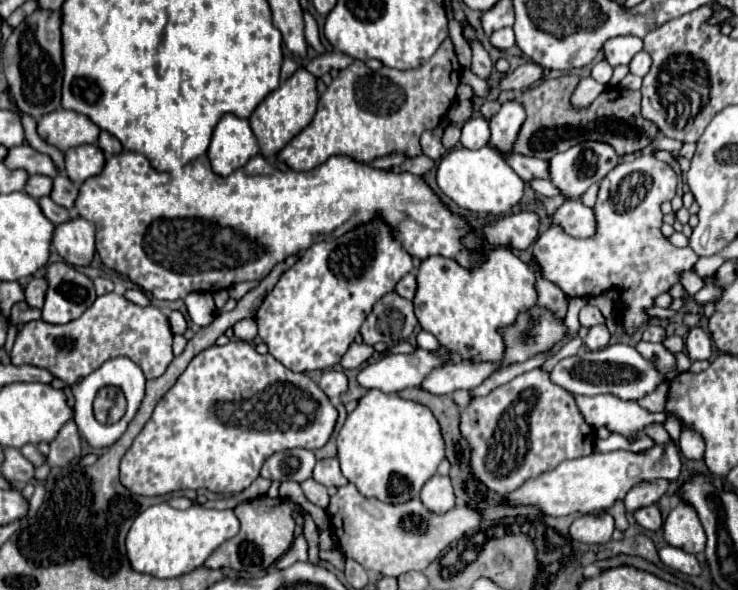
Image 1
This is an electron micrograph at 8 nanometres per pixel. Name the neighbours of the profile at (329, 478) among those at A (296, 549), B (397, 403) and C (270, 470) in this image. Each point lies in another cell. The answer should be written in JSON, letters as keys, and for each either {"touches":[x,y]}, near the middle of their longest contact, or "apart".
{"A":"apart","B":{"touches":[341,470]},"C":{"touches":[313,468]}}

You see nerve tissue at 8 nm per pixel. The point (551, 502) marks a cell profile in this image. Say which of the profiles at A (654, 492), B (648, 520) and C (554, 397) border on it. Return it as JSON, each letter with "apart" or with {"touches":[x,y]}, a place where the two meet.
{"A":{"touches":[647,480]},"B":"apart","C":{"touches":[543,472]}}

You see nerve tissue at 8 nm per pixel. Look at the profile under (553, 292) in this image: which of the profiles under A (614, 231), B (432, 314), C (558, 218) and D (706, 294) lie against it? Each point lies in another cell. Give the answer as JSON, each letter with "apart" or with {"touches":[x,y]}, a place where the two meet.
{"A":{"touches":[548,279]},"B":{"touches":[534,282]},"C":"apart","D":"apart"}

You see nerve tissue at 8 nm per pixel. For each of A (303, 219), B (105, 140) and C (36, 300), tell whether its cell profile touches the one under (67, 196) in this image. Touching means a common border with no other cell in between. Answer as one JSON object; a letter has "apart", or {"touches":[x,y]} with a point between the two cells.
{"A":{"touches":[76,197]},"B":"apart","C":"apart"}

